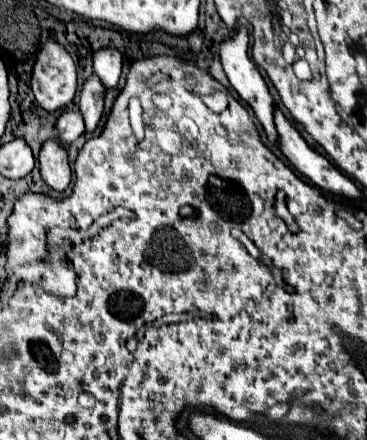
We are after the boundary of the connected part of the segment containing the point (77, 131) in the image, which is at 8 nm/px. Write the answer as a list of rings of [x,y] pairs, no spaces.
[[[62,112],[56,120],[56,130],[62,144],[72,144],[80,134],[84,134],[84,120],[80,112]]]

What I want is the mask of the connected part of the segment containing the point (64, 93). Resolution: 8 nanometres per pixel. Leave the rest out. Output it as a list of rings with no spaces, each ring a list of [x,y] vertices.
[[[54,38],[46,40],[36,56],[32,92],[46,112],[56,112],[74,98],[76,66],[70,54]]]

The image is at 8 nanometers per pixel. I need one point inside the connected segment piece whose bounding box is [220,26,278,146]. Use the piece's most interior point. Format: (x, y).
(241, 71)

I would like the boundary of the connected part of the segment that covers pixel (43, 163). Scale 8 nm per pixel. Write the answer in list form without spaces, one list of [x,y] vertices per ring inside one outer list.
[[[48,140],[42,144],[42,150],[38,154],[38,164],[42,180],[48,184],[48,188],[56,192],[64,192],[68,188],[70,184],[68,154],[56,140]]]

